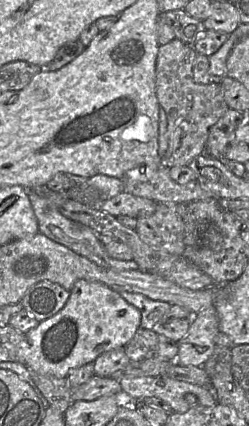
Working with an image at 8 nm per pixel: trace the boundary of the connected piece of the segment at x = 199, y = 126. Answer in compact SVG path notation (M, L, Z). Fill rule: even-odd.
M174 38L159 45L156 73L155 93L160 107L167 118L167 149L161 157L161 165L171 168L185 166L198 155L205 152L210 128L229 109L220 83L199 84L192 76L197 52L189 45Z

